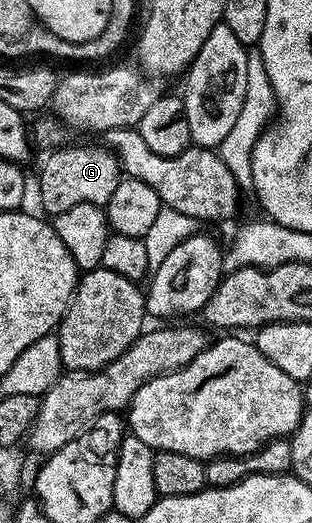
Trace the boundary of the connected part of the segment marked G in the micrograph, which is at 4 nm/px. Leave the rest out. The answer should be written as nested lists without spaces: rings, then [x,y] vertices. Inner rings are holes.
[[[58,146],[50,150],[41,167],[41,207],[49,217],[67,213],[74,205],[94,203],[104,207],[111,201],[111,193],[121,183],[123,172],[121,162],[108,146],[101,147],[65,147]]]

